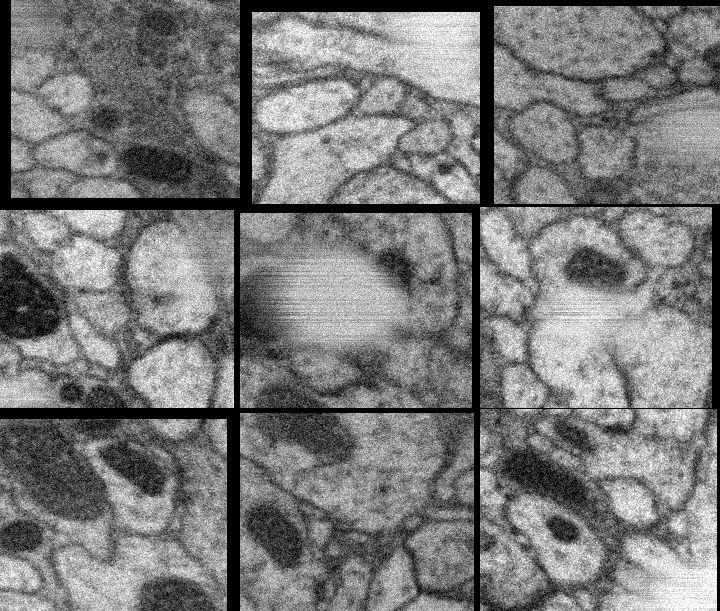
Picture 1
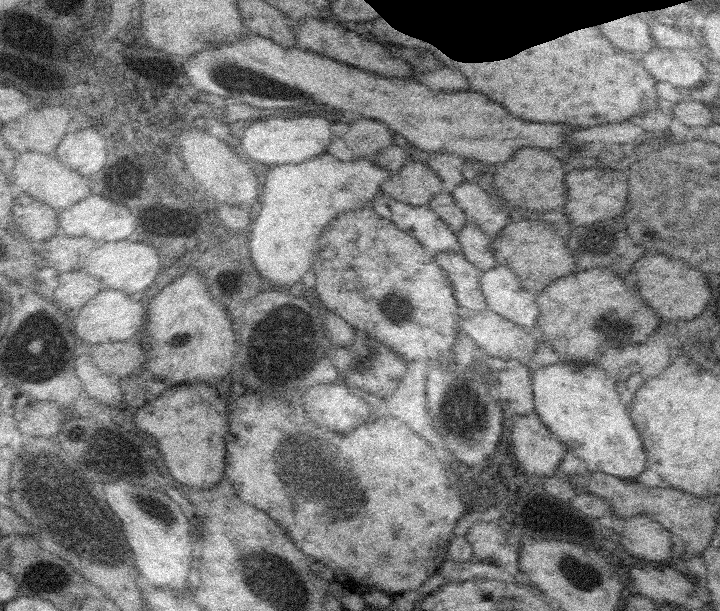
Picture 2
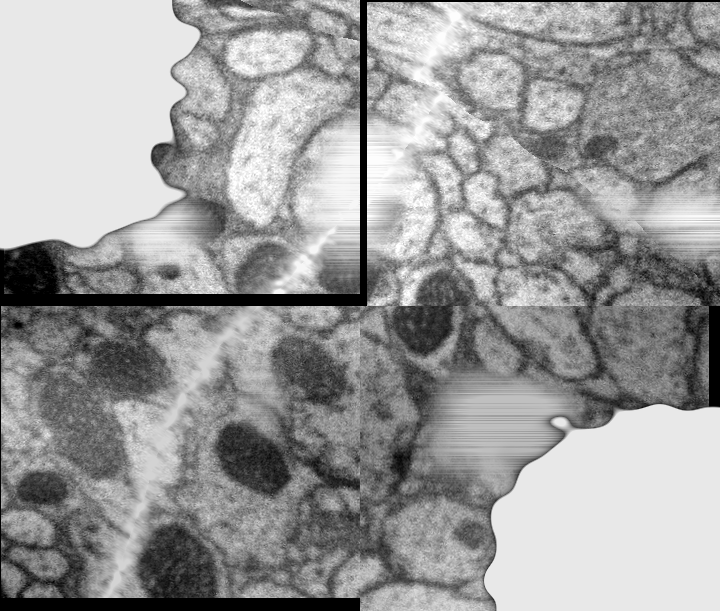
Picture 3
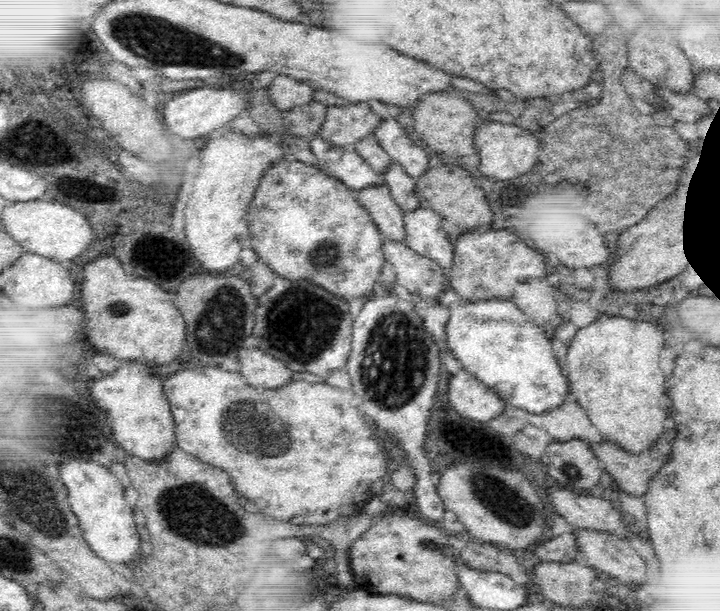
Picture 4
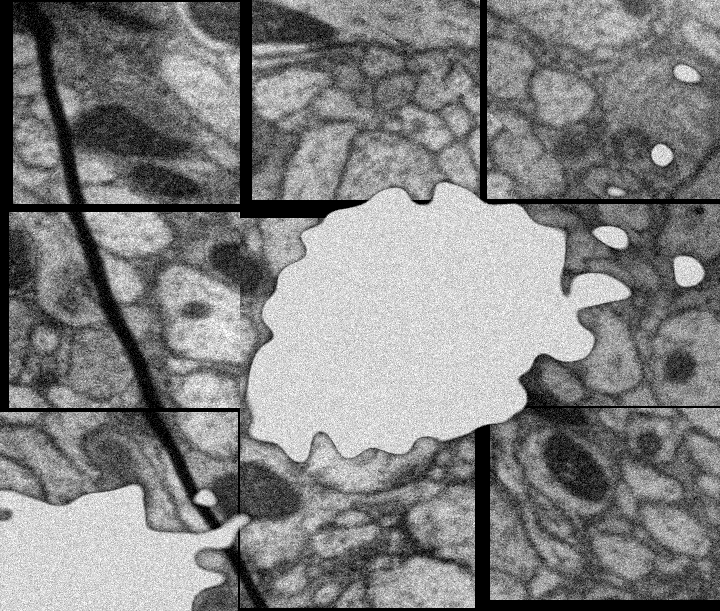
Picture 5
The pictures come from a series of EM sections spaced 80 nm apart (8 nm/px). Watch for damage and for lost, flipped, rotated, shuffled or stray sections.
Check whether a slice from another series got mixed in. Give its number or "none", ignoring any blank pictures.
none

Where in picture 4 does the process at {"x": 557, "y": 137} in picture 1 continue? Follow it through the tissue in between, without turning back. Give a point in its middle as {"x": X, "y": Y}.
{"x": 446, "y": 124}

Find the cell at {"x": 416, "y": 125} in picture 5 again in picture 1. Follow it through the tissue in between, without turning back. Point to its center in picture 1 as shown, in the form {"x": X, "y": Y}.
{"x": 455, "y": 182}

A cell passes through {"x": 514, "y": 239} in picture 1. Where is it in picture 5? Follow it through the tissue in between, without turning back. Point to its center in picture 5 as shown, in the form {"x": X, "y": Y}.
{"x": 495, "y": 192}

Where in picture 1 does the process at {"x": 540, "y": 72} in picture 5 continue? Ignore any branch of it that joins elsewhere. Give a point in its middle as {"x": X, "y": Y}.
{"x": 606, "y": 153}

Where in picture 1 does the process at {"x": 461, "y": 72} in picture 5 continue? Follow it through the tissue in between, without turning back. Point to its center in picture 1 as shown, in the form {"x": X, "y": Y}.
{"x": 509, "y": 157}

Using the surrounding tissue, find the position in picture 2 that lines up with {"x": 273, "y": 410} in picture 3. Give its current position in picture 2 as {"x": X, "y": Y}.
{"x": 286, "y": 521}

